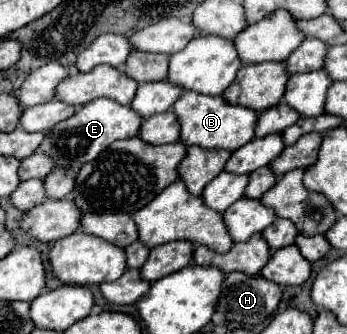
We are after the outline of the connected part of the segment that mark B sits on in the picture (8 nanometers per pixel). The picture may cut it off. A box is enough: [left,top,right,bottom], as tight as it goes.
[173,91,257,153]

